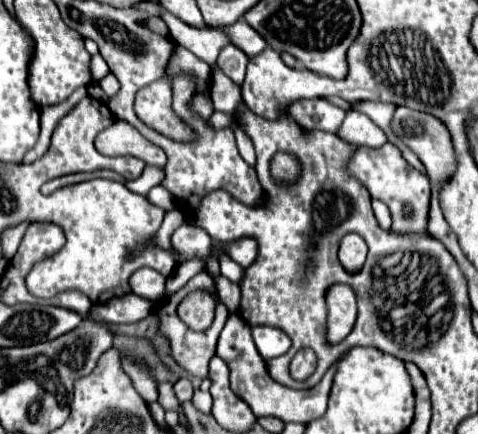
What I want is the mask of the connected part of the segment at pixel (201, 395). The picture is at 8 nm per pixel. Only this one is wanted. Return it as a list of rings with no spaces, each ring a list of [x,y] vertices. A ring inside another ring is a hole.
[[[196,391],[194,397],[192,397],[192,405],[204,413],[204,415],[210,415],[212,413],[212,395],[210,393],[204,393],[204,391]]]

